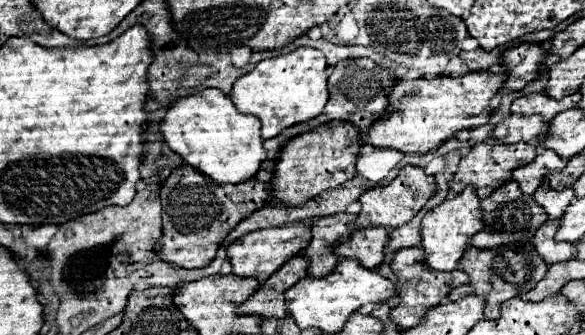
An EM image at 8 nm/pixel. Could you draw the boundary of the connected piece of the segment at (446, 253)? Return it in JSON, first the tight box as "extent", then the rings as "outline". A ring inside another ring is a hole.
{"extent":[422,187,484,271],"outline":[[[466,187],[462,193],[446,199],[442,205],[428,211],[422,219],[422,249],[426,251],[428,267],[436,271],[454,271],[460,257],[468,249],[472,235],[484,227],[484,215],[480,209],[480,199],[474,187]]]}

